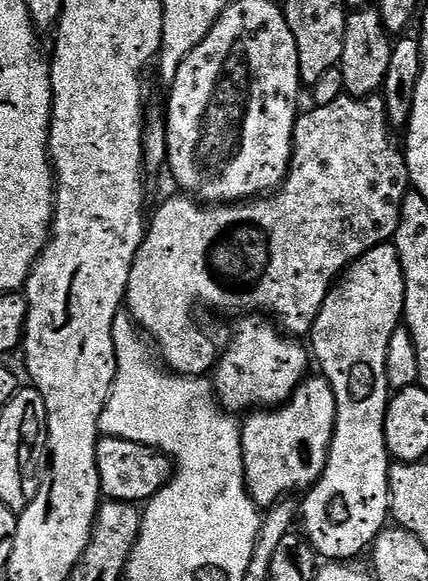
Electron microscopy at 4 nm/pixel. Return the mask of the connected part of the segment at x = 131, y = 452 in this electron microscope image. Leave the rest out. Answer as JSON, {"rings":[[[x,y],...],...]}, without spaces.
{"rings":[[[115,436],[101,437],[96,443],[96,463],[101,495],[113,502],[147,503],[172,479],[174,473],[173,459],[161,450]]]}

